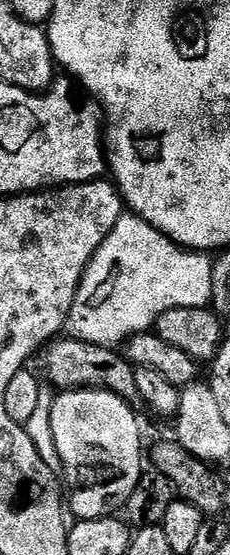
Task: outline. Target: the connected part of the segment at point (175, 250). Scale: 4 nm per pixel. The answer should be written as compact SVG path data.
M122 213L121 219L107 240L103 240L85 270L75 304L69 313L68 337L96 346L117 348L137 334L152 331L156 327L157 318L163 316L163 312L171 312L171 308L208 307L213 300L213 264L214 259L208 253L184 249L136 214Z

